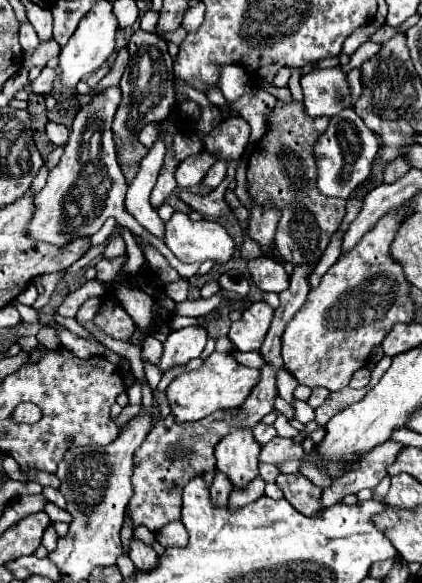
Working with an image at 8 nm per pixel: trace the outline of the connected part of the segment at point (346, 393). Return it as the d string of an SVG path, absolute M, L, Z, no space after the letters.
M344 387L336 393L330 393L328 399L316 409L316 421L320 425L326 425L338 411L350 407L352 403L358 403L364 395L368 393L368 389L352 389L352 387Z

